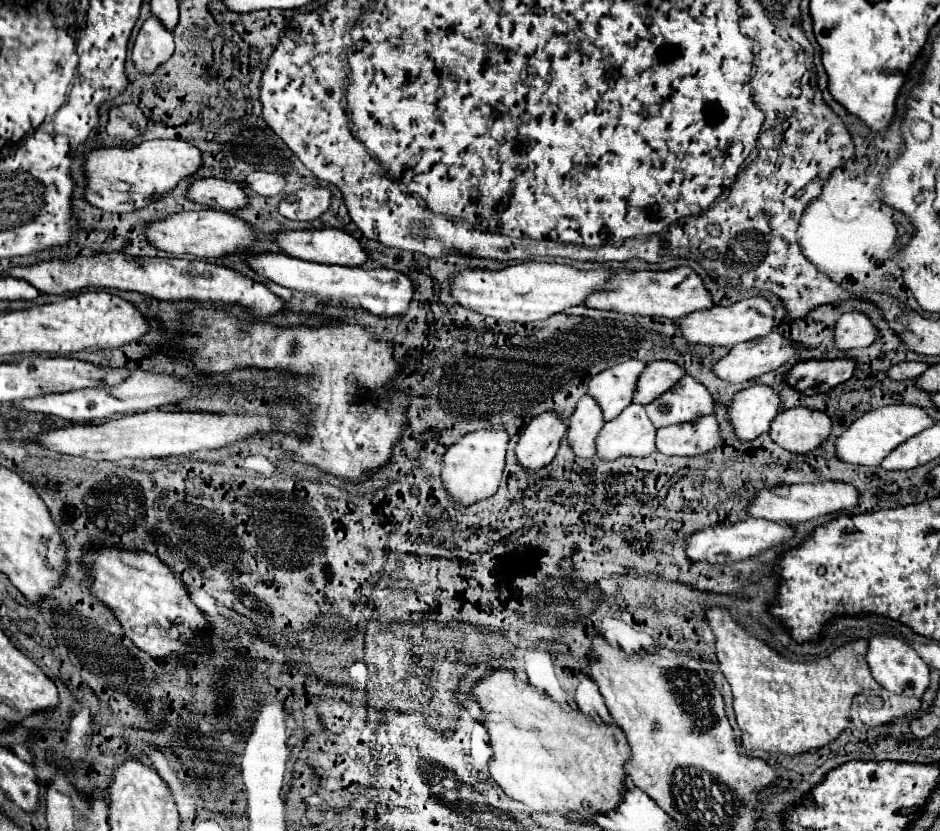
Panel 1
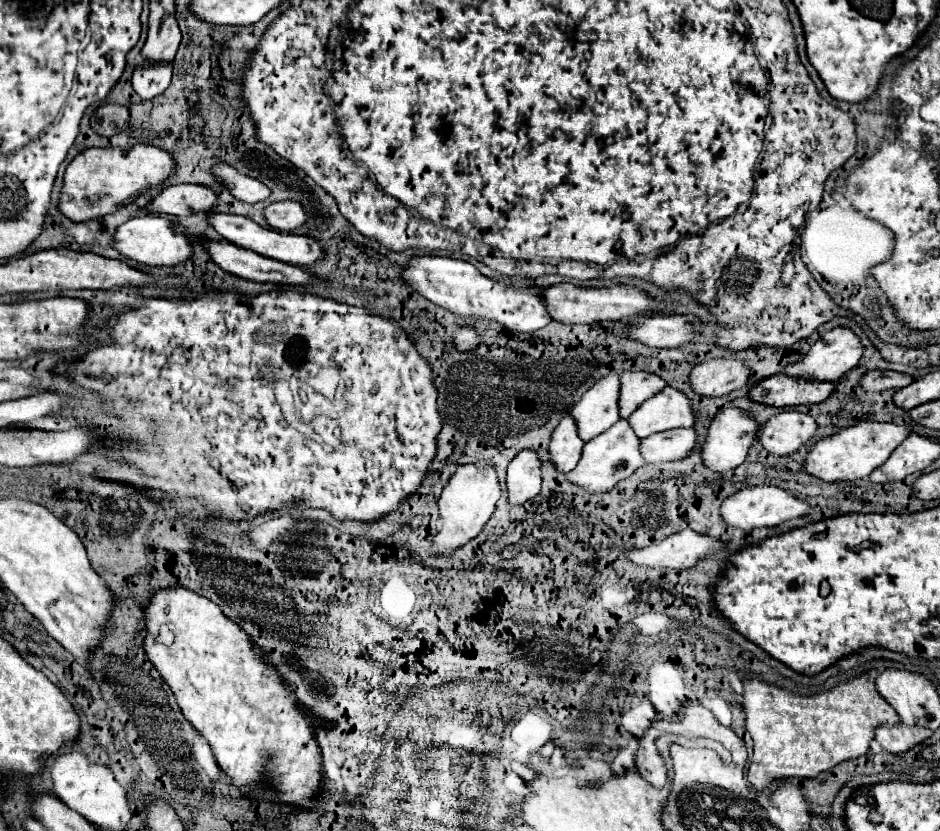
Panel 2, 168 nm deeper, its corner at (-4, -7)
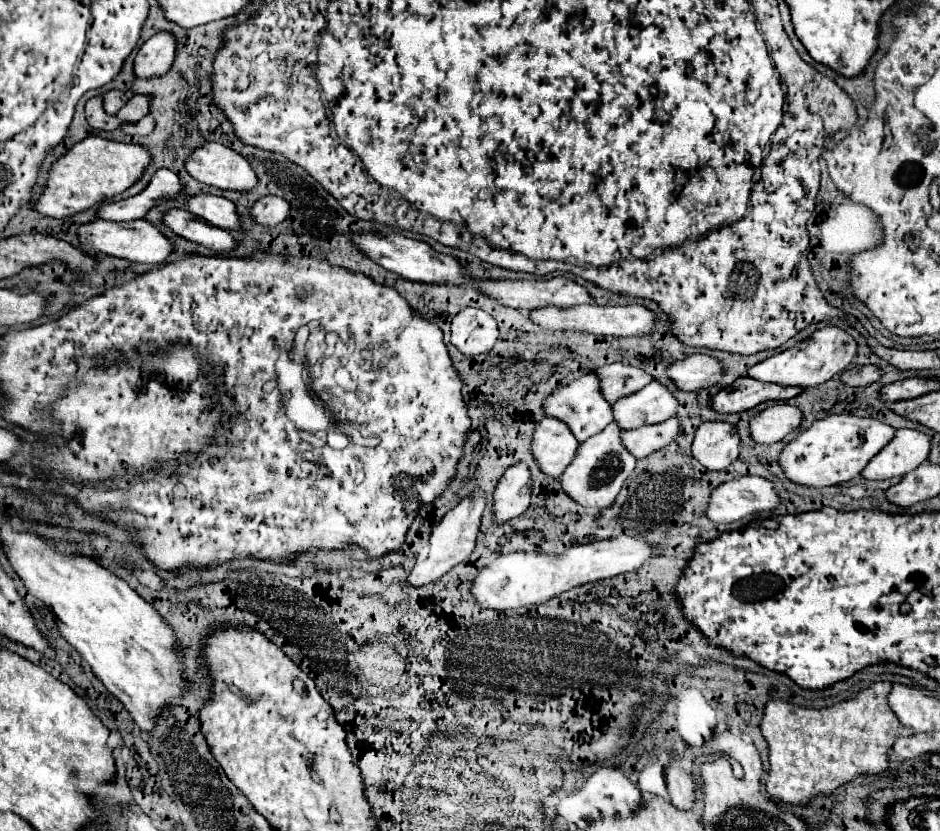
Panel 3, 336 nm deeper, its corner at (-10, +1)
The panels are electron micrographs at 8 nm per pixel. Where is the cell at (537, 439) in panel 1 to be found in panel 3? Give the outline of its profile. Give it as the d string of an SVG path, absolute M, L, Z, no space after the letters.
M524 462L510 466L500 478L494 490L494 518L496 522L508 522L520 516L530 506L532 474Z

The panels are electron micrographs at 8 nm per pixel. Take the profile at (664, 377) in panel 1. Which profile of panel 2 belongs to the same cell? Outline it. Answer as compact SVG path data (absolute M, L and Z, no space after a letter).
M622 372L620 374L620 416L628 418L644 400L654 396L666 382L650 372Z

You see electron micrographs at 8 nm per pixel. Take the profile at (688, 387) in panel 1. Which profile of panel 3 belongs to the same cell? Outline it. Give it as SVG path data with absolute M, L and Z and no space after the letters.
M654 380L646 388L634 392L634 396L618 400L618 404L614 404L612 408L614 420L624 430L634 430L640 426L660 424L668 418L674 418L680 408L680 402L664 384Z

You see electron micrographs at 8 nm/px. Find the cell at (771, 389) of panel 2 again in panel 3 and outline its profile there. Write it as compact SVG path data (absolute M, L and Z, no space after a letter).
M742 376L728 388L720 390L714 396L712 404L714 404L714 410L718 412L742 412L768 400L790 400L802 394L802 390L804 388L800 386L770 384L770 382L754 380L750 376Z

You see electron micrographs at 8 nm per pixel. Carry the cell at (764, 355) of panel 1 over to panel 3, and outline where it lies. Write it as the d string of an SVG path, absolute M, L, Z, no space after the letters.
M692 354L684 360L678 360L668 368L668 376L684 390L704 390L716 386L724 378L724 364L706 354Z

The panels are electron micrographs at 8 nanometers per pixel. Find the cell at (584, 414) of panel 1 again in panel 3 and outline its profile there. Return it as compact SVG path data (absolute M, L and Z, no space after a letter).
M544 418L534 432L532 454L546 476L558 478L574 460L578 446L578 440L562 420Z

